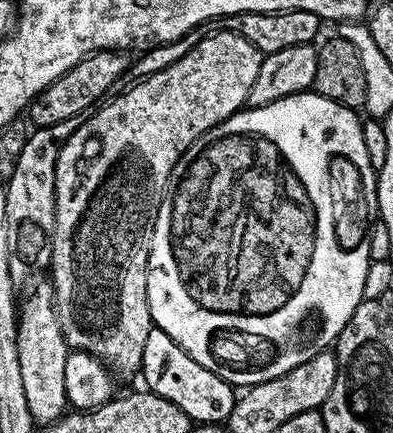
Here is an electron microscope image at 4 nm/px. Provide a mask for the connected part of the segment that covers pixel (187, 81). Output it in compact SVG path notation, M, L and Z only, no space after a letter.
M218 29L216 33L209 34L206 38L200 39L198 37L191 48L191 52L187 52L187 56L175 60L175 64L167 64L167 68L163 68L159 72L145 74L142 77L142 82L135 83L130 90L123 91L118 98L110 97L104 105L94 109L78 125L77 131L57 151L57 163L55 164L55 232L53 233L53 260L51 263L53 278L51 277L51 285L53 287L55 312L59 316L59 328L63 330L63 336L70 351L87 351L88 354L101 361L118 379L129 378L132 374L136 375L140 371L141 361L143 360L143 344L147 344L147 332L151 332L155 328L147 304L149 245L153 235L153 225L161 207L161 200L169 189L169 178L173 174L175 164L181 159L183 152L187 152L187 148L191 148L191 144L196 138L203 136L208 130L230 118L232 114L236 114L248 103L251 84L255 84L255 76L259 76L259 64L263 55L260 50L255 48L255 44L243 40L243 36L239 36L235 32Z

